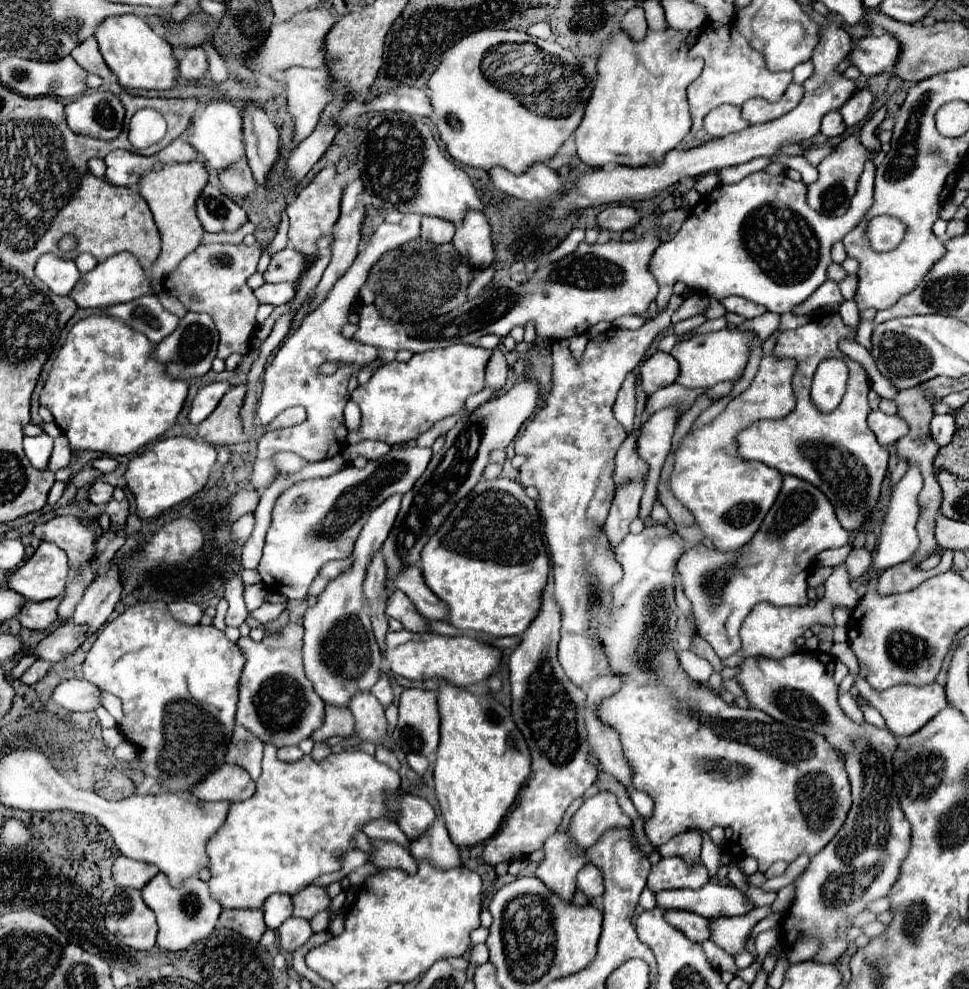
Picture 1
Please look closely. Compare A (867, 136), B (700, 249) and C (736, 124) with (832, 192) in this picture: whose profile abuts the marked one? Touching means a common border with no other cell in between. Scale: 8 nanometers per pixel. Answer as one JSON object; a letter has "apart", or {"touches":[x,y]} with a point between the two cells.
{"A":{"touches":[863,144]},"B":{"touches":[849,202]},"C":"apart"}

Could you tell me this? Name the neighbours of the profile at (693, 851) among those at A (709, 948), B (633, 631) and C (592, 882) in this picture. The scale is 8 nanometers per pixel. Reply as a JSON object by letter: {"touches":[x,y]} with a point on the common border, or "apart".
{"A":"apart","B":{"touches":[674,835]},"C":"apart"}

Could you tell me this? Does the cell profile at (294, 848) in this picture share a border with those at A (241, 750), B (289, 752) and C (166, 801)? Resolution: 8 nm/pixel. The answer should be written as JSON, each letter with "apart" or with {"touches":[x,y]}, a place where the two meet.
{"A":{"touches":[260,761]},"B":{"touches":[284,761]},"C":{"touches":[214,833]}}

